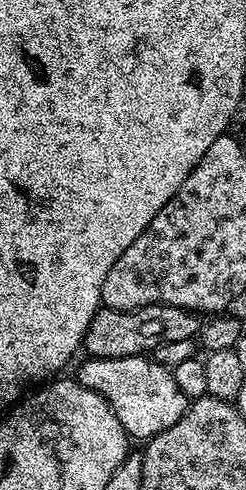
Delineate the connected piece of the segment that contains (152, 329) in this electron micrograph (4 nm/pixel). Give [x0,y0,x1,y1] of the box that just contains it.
[82,305,200,359]

